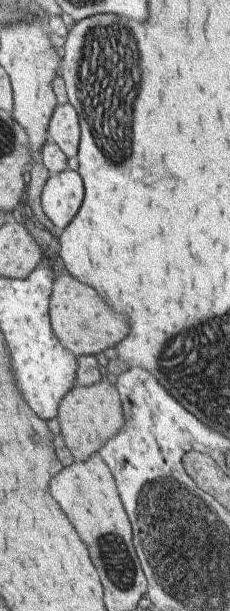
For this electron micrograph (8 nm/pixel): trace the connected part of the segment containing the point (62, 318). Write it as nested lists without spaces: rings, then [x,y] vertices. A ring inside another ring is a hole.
[[[58,273],[55,278],[49,301],[49,319],[55,337],[65,345],[65,349],[69,349],[75,355],[97,355],[103,349],[119,343],[129,331],[125,315],[117,315],[115,311],[111,311],[91,287],[79,283],[69,274]]]

